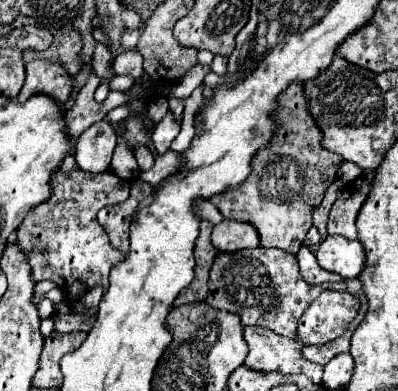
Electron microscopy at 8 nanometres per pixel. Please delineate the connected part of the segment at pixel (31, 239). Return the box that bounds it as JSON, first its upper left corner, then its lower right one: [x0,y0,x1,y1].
[16,157,130,289]

